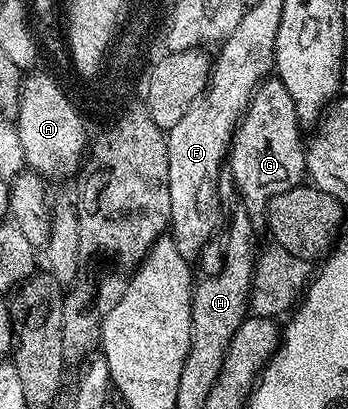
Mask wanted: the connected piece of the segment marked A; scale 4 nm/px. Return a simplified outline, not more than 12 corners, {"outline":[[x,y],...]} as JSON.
{"outline":[[45,73],[19,89],[27,167],[48,180],[80,170],[88,124]]}

